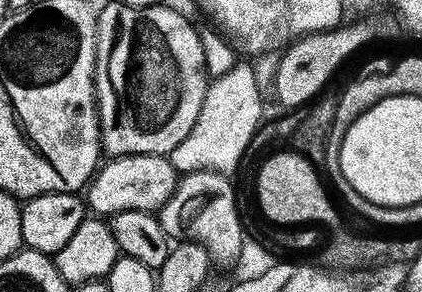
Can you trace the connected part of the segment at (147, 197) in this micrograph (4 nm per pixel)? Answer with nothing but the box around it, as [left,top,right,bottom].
[87,153,179,215]

